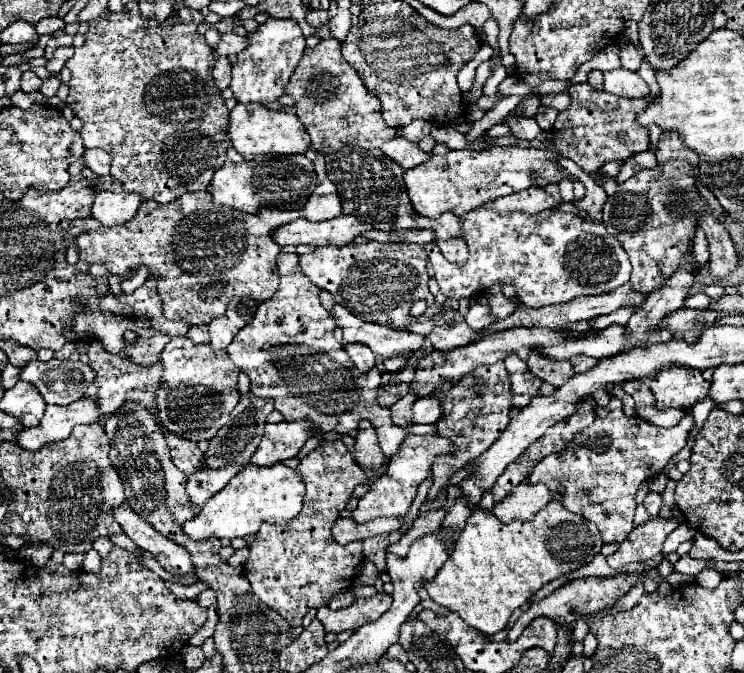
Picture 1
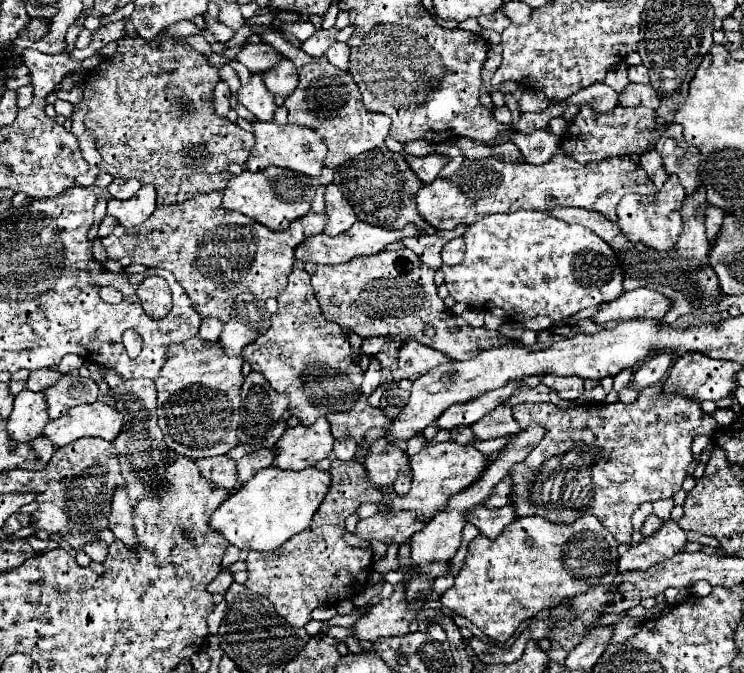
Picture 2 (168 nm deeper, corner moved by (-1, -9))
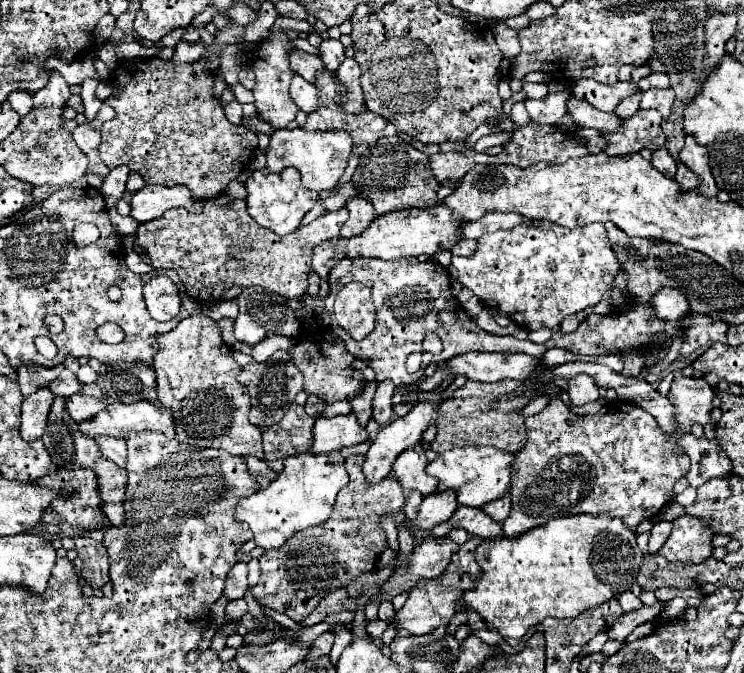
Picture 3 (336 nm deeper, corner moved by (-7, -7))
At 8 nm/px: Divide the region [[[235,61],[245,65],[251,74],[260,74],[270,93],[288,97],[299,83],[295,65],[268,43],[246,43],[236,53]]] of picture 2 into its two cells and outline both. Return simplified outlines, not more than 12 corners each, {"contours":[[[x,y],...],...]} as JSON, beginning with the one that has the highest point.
{"contours":[[[247,42],[235,57],[251,74],[265,72],[280,53],[265,42]],[[280,54],[260,72],[270,93],[288,97],[299,83],[295,65]]]}

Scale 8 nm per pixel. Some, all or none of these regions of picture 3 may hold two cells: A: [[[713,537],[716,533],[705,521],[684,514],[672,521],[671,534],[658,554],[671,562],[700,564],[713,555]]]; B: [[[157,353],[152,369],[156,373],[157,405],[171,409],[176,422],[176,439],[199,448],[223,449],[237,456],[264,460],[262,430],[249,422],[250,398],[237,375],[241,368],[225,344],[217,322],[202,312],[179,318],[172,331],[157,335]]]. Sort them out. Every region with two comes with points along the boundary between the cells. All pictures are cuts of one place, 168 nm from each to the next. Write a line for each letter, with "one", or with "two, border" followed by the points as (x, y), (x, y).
A: one
B: one

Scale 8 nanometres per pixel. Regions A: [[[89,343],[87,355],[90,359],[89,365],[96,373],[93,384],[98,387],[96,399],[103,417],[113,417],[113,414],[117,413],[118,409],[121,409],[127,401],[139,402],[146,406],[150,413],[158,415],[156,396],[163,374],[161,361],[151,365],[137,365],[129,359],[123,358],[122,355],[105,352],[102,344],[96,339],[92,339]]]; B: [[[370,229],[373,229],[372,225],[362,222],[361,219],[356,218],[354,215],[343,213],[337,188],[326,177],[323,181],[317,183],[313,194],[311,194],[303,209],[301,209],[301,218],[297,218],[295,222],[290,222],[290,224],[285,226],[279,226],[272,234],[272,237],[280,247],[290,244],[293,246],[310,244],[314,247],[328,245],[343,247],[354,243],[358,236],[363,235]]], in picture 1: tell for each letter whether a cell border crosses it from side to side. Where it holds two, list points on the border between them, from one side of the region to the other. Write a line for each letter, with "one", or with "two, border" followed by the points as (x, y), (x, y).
A: one
B: two, border (343, 213), (336, 217), (316, 222), (301, 217)

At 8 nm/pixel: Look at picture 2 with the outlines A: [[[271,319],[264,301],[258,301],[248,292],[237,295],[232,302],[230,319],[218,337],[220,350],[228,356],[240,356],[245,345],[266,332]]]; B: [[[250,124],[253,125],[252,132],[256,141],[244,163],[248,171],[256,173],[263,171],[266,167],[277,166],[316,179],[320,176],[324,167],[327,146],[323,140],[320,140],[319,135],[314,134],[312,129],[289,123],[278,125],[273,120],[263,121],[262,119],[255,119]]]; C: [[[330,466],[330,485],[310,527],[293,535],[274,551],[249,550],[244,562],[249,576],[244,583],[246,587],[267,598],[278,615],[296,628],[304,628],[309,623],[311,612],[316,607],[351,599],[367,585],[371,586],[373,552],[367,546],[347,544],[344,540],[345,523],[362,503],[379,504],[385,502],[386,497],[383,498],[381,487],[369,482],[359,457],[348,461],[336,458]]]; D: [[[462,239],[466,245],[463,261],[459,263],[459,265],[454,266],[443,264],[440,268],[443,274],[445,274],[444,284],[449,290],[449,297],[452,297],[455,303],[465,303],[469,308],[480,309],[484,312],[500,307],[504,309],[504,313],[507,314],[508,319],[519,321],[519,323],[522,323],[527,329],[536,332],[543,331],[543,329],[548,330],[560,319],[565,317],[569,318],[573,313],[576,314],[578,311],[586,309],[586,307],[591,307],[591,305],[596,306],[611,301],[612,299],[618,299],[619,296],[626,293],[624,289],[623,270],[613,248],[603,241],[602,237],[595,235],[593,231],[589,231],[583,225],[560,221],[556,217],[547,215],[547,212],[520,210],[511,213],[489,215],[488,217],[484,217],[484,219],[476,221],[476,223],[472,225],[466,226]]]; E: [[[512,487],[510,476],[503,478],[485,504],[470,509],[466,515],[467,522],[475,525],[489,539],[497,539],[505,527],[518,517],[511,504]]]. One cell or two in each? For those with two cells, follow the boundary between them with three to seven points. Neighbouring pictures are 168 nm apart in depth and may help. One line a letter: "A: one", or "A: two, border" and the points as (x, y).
A: one
B: one
C: one
D: one
E: two, border (483, 504), (489, 508), (498, 508), (504, 504), (510, 504)

